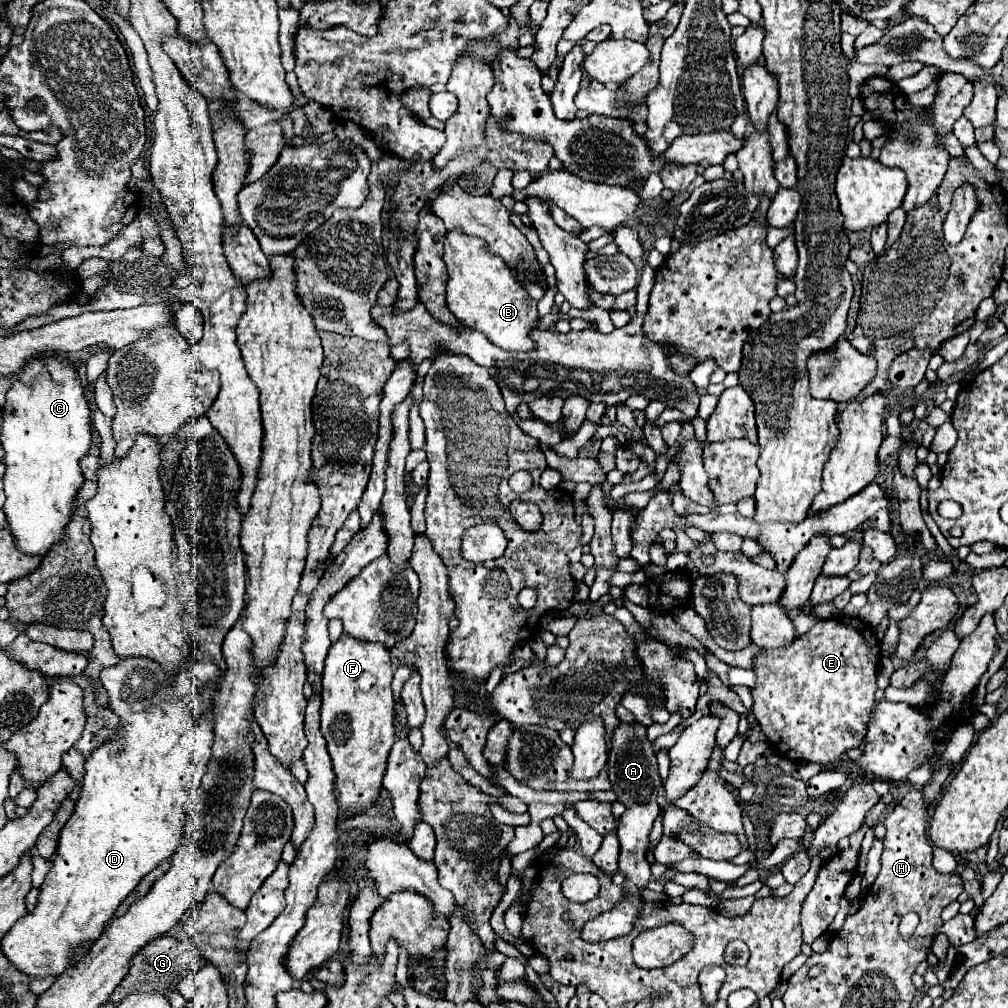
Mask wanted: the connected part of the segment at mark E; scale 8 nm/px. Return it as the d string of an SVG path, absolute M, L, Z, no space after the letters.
M831 617L817 621L805 635L797 637L787 647L767 649L755 659L757 685L753 695L753 715L759 721L769 745L793 763L819 763L833 767L843 761L845 751L861 747L865 741L865 729L875 705L877 691L877 665L881 657L879 639L859 617Z

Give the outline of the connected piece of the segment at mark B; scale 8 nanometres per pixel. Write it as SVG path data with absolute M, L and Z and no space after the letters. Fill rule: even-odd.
M461 229L447 231L443 261L449 271L447 307L457 321L481 329L491 343L505 351L531 351L535 343L529 339L529 331L539 319L537 301L517 285L509 265L501 257L489 253L481 237L471 237Z

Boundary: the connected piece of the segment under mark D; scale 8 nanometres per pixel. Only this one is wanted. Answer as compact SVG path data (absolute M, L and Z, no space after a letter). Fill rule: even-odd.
M197 653L197 659L195 667L183 665L173 679L155 661L143 657L121 659L117 665L103 669L99 679L109 693L109 709L121 717L121 725L117 737L97 747L85 761L83 789L71 819L61 829L53 865L41 885L35 911L21 917L1 941L3 955L21 973L33 979L63 975L79 961L83 947L91 947L99 939L121 901L139 881L181 845L185 825L183 805L187 803L190 788L201 784L213 745L213 725L209 725L209 711L199 707L197 685L215 677L219 669L203 653ZM195 713L199 713L199 721L193 719Z

